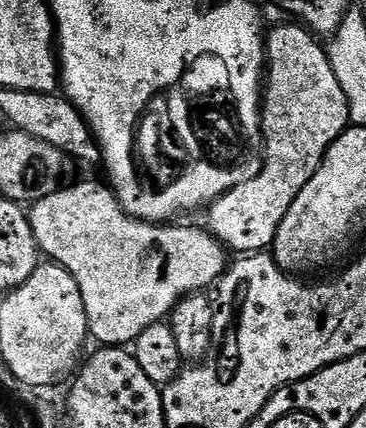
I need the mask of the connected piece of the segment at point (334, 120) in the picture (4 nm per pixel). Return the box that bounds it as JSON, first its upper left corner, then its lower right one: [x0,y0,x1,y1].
[208,21,350,253]

